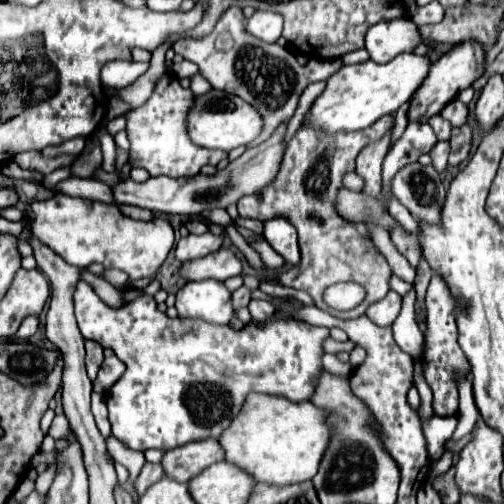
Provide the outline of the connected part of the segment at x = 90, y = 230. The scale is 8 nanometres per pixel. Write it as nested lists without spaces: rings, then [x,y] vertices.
[[[56,194],[46,202],[34,202],[32,210],[34,216],[30,222],[30,232],[68,264],[90,266],[98,262],[106,268],[118,266],[118,270],[130,276],[130,282],[152,278],[174,244],[174,232],[168,220],[160,216],[148,222],[132,220],[124,216],[118,206],[106,206],[102,202]]]

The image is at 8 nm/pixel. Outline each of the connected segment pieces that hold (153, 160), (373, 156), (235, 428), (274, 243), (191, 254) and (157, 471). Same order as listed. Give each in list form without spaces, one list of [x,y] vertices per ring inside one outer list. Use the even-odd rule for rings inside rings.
[[[166,74],[154,88],[150,100],[140,108],[128,112],[128,164],[132,168],[144,168],[150,176],[196,176],[204,164],[216,166],[222,158],[228,158],[222,150],[198,148],[186,136],[186,112],[192,106],[194,94],[190,88],[182,88],[178,78]]]
[[[390,132],[382,140],[368,144],[356,158],[356,174],[364,180],[362,192],[370,198],[376,198],[380,194],[380,172],[384,156],[388,152],[388,140]]]
[[[256,392],[246,396],[242,412],[238,412],[238,416],[230,422],[230,428],[222,432],[222,438],[218,438],[224,450],[224,462],[232,462],[244,472],[250,472],[250,476],[254,476],[256,482],[274,486],[286,486],[310,480],[318,472],[318,464],[328,446],[328,440],[330,440],[330,428],[326,422],[326,412],[322,408],[316,408],[312,402],[290,402],[280,396],[266,396]]]
[[[272,218],[264,222],[264,238],[288,264],[292,266],[298,264],[300,260],[298,234],[296,228],[292,228],[286,218]]]
[[[204,232],[204,234],[198,234],[198,236],[188,234],[188,236],[178,240],[176,258],[180,262],[186,262],[186,260],[194,260],[194,258],[212,254],[212,252],[216,252],[222,246],[222,242],[224,242],[224,238],[222,236],[214,236],[212,232]]]
[[[146,462],[142,472],[138,474],[138,478],[134,480],[134,490],[138,496],[142,496],[142,492],[146,492],[146,488],[150,488],[150,484],[162,480],[164,476],[164,470],[162,470],[162,464],[150,464]]]

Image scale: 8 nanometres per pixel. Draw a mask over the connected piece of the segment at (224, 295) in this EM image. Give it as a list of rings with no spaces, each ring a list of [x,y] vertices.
[[[216,280],[186,282],[176,292],[176,308],[178,316],[204,318],[214,324],[228,324],[236,316],[228,288]]]

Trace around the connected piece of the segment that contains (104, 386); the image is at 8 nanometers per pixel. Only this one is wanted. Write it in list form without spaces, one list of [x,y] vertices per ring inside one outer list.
[[[116,356],[104,358],[100,372],[98,372],[96,380],[92,382],[92,384],[94,384],[94,392],[98,392],[98,394],[108,392],[110,386],[112,386],[112,384],[122,376],[122,374],[124,374],[124,370],[126,370],[126,368],[124,368],[122,360],[118,360]]]

